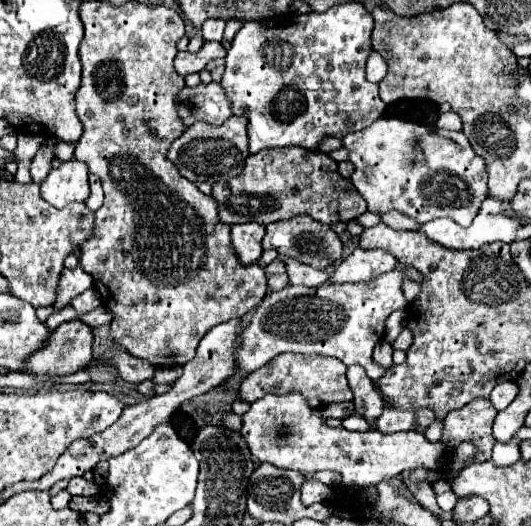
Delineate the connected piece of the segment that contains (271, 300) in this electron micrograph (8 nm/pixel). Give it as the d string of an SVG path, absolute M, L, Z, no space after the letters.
M392 270L376 278L372 284L326 284L320 288L286 286L278 292L266 294L264 302L256 308L252 322L240 336L240 348L236 352L238 372L248 376L262 364L282 352L320 354L340 358L346 366L360 364L368 376L376 382L388 370L374 362L375 345L384 339L386 318L394 310L406 308L402 284L406 272Z

